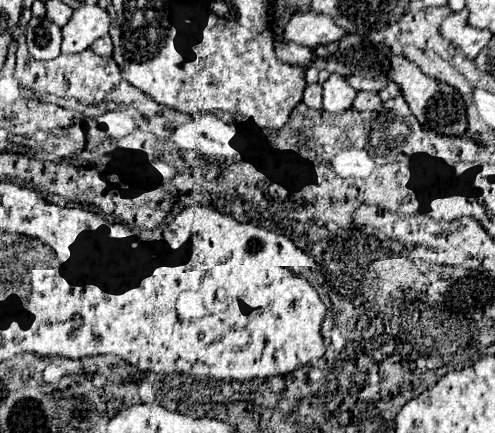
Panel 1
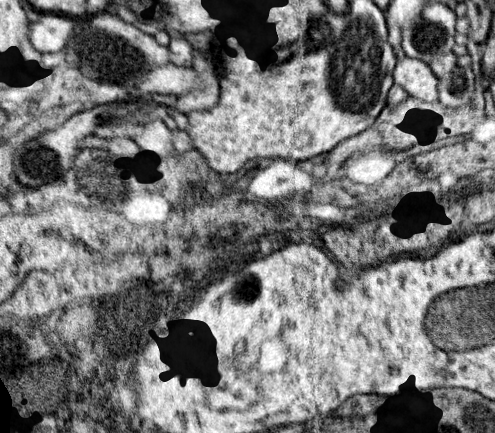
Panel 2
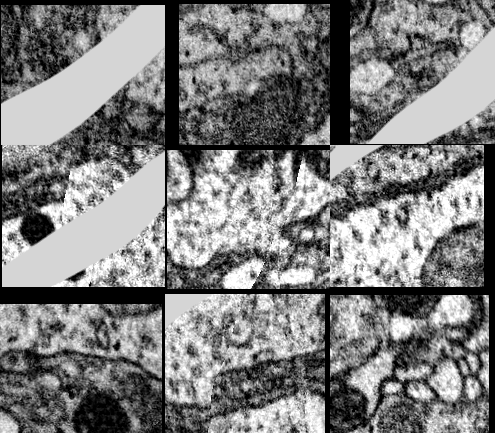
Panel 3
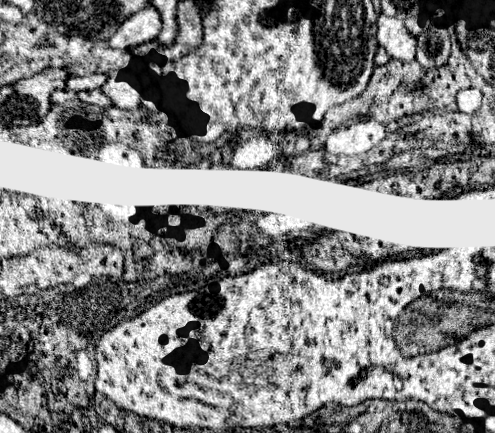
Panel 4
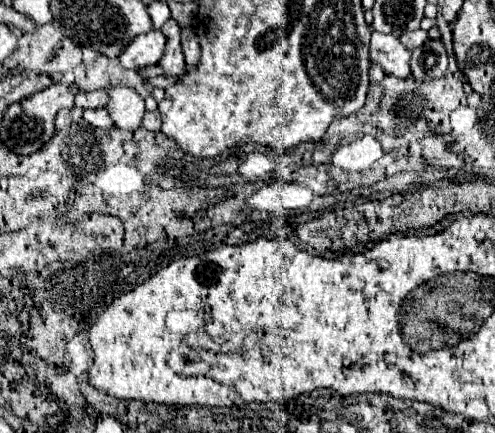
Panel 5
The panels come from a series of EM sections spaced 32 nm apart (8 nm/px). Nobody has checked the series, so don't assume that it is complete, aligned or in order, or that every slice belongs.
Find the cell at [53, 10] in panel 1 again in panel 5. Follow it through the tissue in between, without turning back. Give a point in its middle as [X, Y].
[410, 40]

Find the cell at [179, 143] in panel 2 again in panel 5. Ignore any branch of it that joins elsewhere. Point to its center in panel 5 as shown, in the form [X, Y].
[152, 121]

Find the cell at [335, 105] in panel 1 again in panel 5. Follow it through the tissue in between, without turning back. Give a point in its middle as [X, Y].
[127, 108]

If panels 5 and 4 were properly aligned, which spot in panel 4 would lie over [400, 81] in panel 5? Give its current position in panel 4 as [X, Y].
[404, 62]

